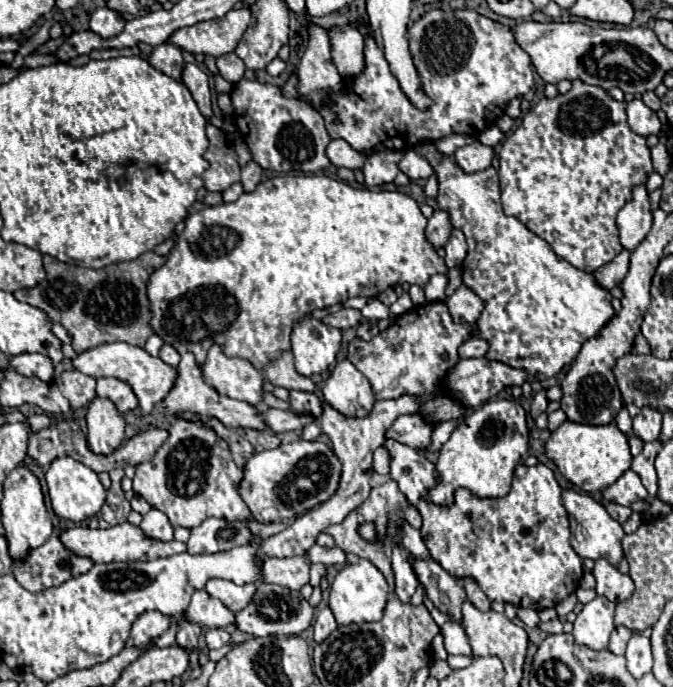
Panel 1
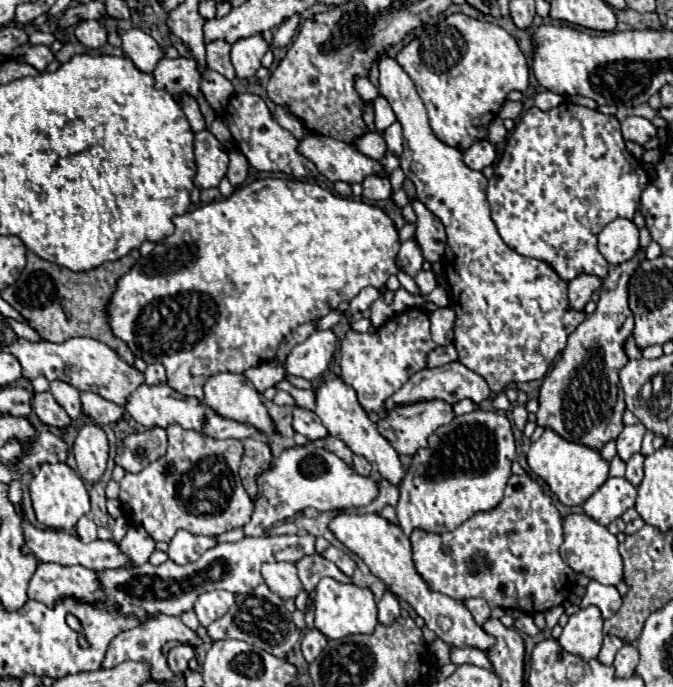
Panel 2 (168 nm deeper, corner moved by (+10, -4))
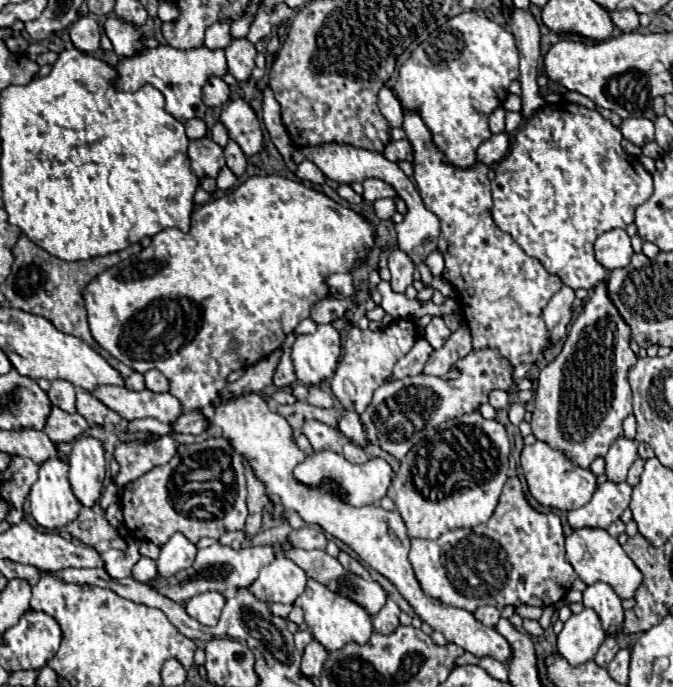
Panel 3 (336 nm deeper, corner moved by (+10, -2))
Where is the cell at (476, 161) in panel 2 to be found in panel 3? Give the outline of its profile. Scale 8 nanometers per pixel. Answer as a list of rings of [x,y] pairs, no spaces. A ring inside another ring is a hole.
[[[508,133],[492,135],[488,141],[484,141],[484,143],[478,147],[478,161],[480,161],[480,163],[486,163],[486,165],[498,163],[498,161],[508,153],[508,147],[510,147],[510,137],[508,137]]]

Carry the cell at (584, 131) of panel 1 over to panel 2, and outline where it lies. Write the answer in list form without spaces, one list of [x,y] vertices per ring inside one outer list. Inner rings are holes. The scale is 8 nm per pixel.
[[[560,103],[550,111],[530,107],[506,139],[506,149],[494,165],[494,177],[488,181],[488,205],[492,221],[508,247],[524,257],[546,261],[564,281],[582,273],[606,277],[608,261],[598,251],[598,233],[616,217],[634,217],[640,207],[640,193],[650,177],[640,169],[620,133],[616,115],[604,115],[574,103]]]

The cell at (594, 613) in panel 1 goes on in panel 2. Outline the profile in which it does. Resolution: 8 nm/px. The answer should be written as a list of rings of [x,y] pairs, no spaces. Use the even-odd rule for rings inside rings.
[[[594,605],[570,615],[558,643],[564,651],[590,661],[602,647],[602,613]]]

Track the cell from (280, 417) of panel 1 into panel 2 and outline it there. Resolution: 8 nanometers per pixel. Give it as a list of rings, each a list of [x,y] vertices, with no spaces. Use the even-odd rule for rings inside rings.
[[[208,411],[208,421],[202,429],[204,435],[208,437],[216,437],[216,439],[226,439],[226,437],[232,437],[232,439],[258,439],[262,433],[248,425],[248,423],[240,423],[240,421],[234,421],[234,419],[228,419],[228,417],[222,417],[214,411]]]

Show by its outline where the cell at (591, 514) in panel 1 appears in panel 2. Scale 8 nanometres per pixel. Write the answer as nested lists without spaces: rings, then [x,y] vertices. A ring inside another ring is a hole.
[[[570,513],[564,517],[563,533],[564,543],[560,547],[560,555],[576,573],[584,573],[602,585],[618,585],[622,579],[622,557],[618,553],[616,537],[610,535],[604,525],[596,523],[586,513]]]

